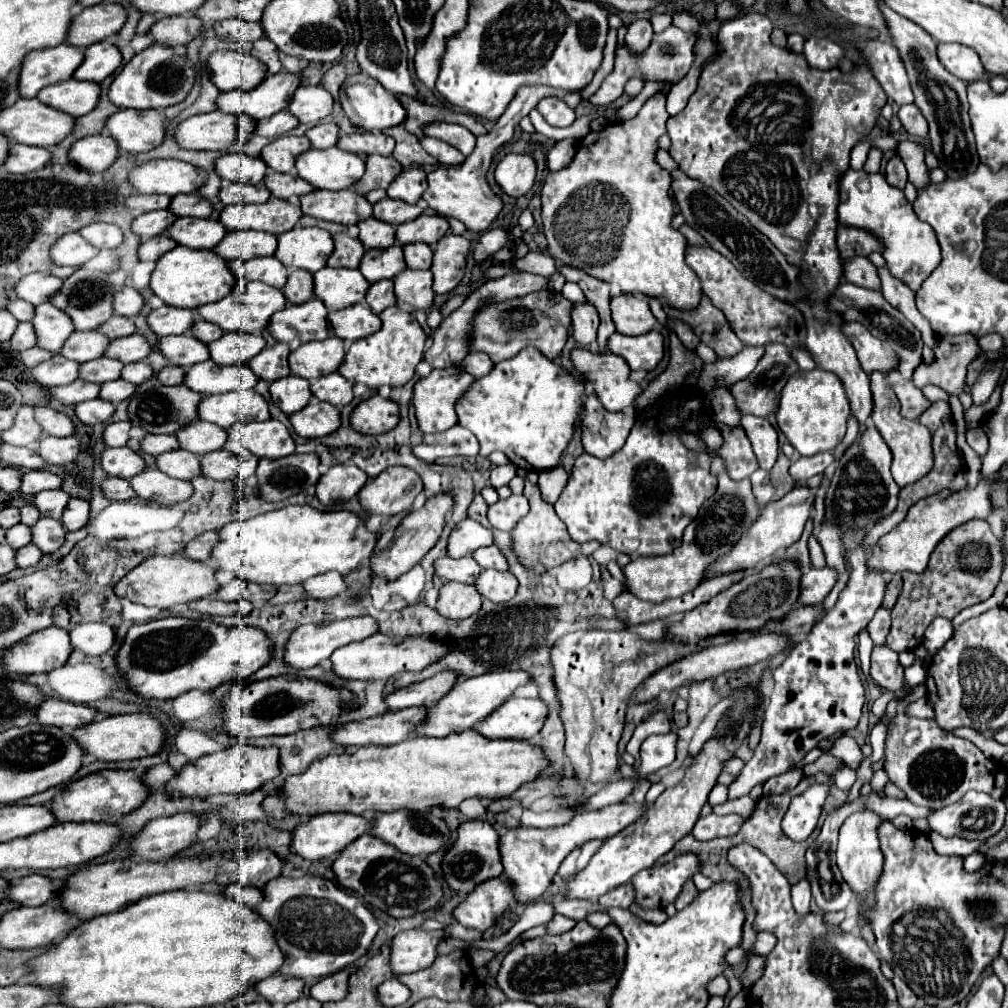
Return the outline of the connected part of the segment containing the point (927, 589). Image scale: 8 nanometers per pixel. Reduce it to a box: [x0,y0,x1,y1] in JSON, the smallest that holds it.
[886,521,1002,651]

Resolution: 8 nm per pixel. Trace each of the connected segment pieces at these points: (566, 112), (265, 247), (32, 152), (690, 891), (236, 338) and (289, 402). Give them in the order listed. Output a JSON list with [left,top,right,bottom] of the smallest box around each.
[[536,97,576,127],[214,231,276,261],[4,143,52,173],[674,878,699,911],[210,333,266,365],[270,375,312,415]]

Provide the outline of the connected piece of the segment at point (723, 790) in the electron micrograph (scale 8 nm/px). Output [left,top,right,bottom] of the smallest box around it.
[708,783,728,805]

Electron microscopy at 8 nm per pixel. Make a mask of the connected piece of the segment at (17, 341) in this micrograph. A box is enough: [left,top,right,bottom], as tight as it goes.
[10,323,36,351]

